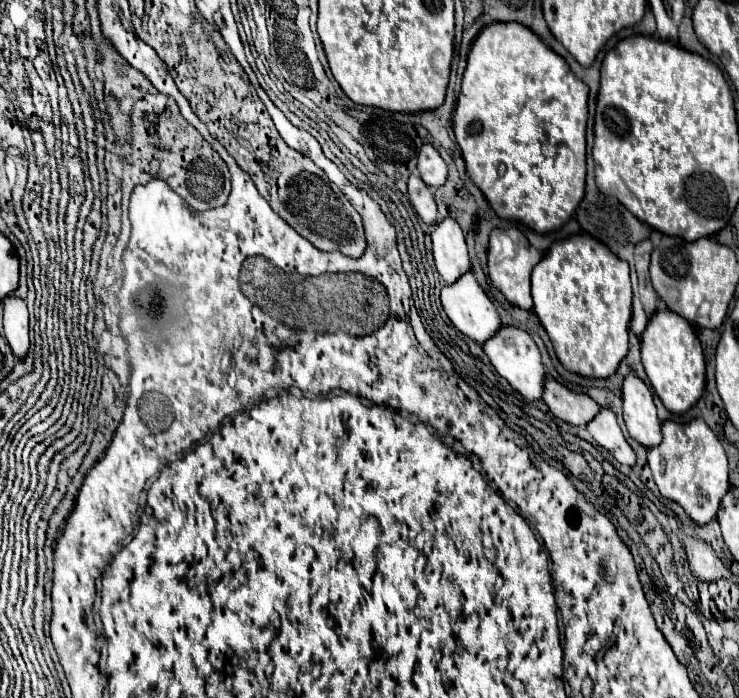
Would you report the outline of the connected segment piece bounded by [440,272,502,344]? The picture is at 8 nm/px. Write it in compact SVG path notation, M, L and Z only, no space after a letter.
M466 272L454 284L444 286L440 298L452 324L480 344L484 344L488 336L502 326L494 304L478 286L472 272Z

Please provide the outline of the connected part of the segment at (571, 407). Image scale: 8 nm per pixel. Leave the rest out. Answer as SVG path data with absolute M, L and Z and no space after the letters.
M546 374L542 390L544 390L542 400L548 404L550 412L568 424L582 426L590 422L600 410L600 406L588 394L568 390L550 374Z

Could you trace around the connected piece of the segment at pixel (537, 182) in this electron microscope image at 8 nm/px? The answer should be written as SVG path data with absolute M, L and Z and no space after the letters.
M492 24L486 26L478 38L474 40L470 54L468 54L468 66L466 72L462 76L462 90L458 94L456 100L456 110L452 116L452 128L456 134L456 144L462 150L462 158L466 162L466 174L470 176L470 180L482 190L482 194L486 196L486 200L490 202L492 210L506 220L520 220L524 222L530 230L538 232L538 234L548 234L552 230L558 230L562 224L566 224L570 220L570 216L574 214L576 206L580 204L580 200L584 198L584 180L586 180L586 100L588 100L588 86L584 82L580 82L578 78L570 78L570 66L564 58L560 58L554 50L548 50L548 46L544 46L544 42L532 34L532 30L528 30L526 26L520 24Z

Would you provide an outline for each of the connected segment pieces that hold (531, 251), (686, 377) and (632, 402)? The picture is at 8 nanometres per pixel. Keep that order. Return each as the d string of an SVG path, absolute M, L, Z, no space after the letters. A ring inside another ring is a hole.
M512 228L512 236L506 230L492 230L490 234L490 244L488 244L488 276L492 280L492 284L504 294L504 298L524 310L532 308L532 296L530 296L530 274L532 268L542 260L542 254L530 246L530 242L526 240L526 236L518 230ZM502 242L512 242L512 250L504 250Z
M660 310L650 318L646 330L640 336L640 342L642 364L656 396L674 414L690 410L702 396L706 384L704 352L692 324L672 310Z
M636 374L624 378L622 402L624 402L624 422L630 438L634 438L638 444L646 448L656 446L662 436L654 398L648 386Z

